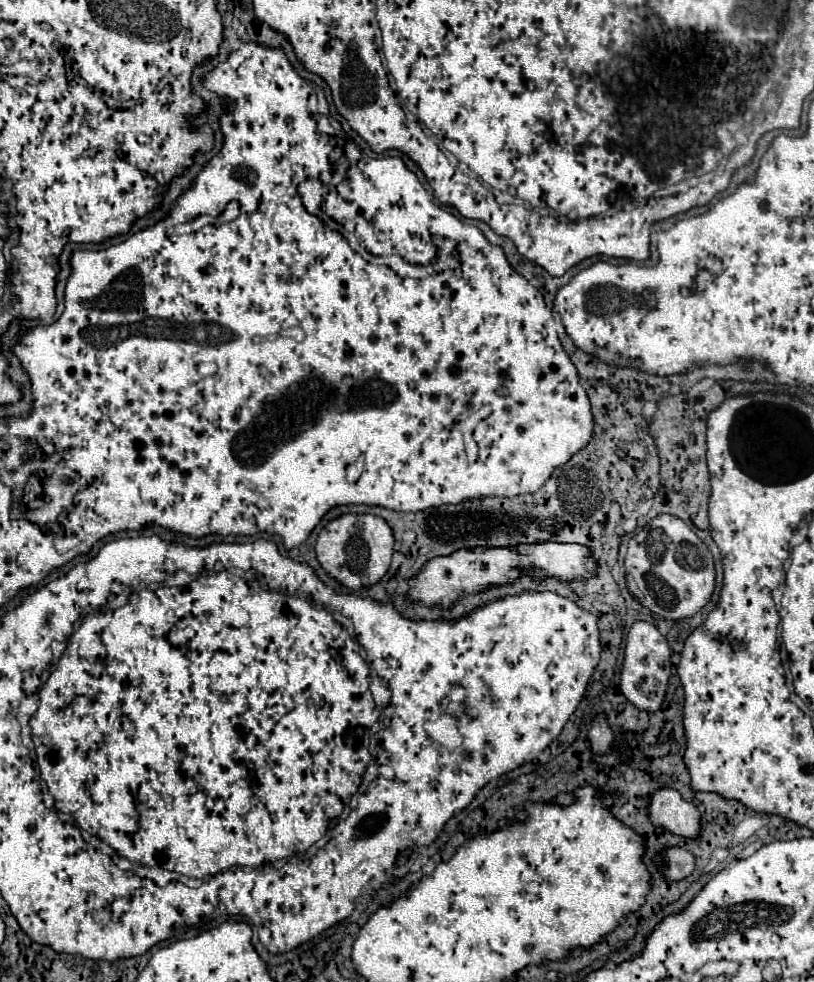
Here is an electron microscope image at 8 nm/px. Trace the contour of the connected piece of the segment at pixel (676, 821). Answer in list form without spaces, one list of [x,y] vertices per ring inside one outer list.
[[[662,788],[652,796],[650,820],[654,826],[664,826],[672,834],[694,838],[700,832],[700,812],[692,802],[680,798],[678,790]]]

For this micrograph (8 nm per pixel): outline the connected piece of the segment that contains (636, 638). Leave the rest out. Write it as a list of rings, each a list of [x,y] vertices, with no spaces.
[[[634,622],[628,636],[626,636],[626,648],[624,648],[624,664],[622,664],[622,674],[620,674],[620,688],[622,694],[640,710],[654,712],[660,708],[666,688],[668,688],[668,678],[670,678],[670,648],[666,638],[658,632],[654,624],[648,622]]]

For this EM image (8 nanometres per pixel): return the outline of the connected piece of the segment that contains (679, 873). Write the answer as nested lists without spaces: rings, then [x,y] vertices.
[[[678,847],[667,848],[662,853],[663,860],[667,864],[660,870],[668,880],[682,880],[694,870],[694,856],[685,849]]]

